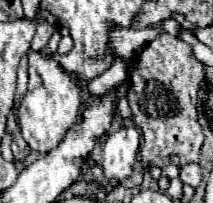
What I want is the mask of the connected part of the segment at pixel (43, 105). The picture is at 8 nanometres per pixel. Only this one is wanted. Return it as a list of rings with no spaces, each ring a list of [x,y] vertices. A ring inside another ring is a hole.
[[[29,50],[27,58],[29,92],[23,98],[23,104],[19,108],[19,126],[31,150],[47,154],[51,148],[55,148],[61,142],[63,134],[77,120],[79,106],[81,106],[81,94],[79,94],[79,88],[71,82],[71,78],[65,74],[65,70],[57,62],[43,58],[35,50]]]

